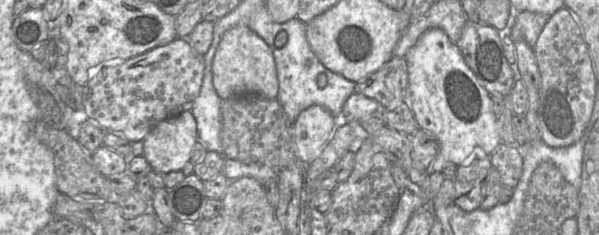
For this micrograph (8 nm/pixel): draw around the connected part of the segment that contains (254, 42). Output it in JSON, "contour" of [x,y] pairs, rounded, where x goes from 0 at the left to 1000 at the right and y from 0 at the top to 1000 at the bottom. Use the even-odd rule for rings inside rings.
{"contour":[[[414,111],[379,128],[371,149],[356,247],[354,349],[371,426],[406,400],[462,421],[464,332],[452,204]]]}

